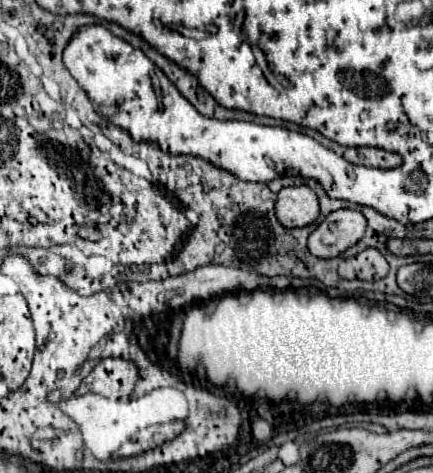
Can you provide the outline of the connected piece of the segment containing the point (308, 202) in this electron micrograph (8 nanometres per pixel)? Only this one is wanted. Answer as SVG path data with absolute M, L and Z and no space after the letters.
M284 187L276 197L276 219L292 229L292 227L306 227L310 225L320 213L316 193L306 187Z

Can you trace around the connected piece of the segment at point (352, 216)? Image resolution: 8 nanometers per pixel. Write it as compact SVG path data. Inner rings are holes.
M338 209L330 213L308 237L308 249L314 257L332 259L356 245L366 231L366 219L358 209Z

